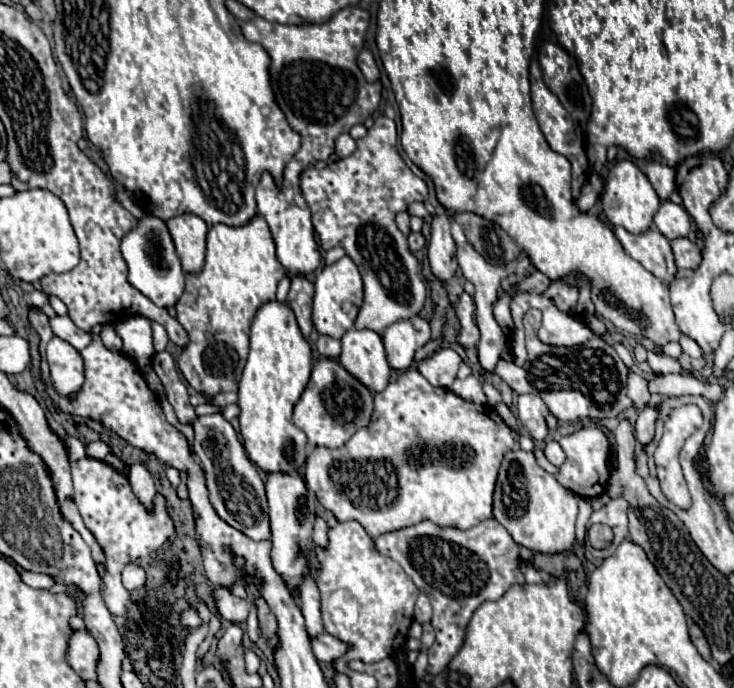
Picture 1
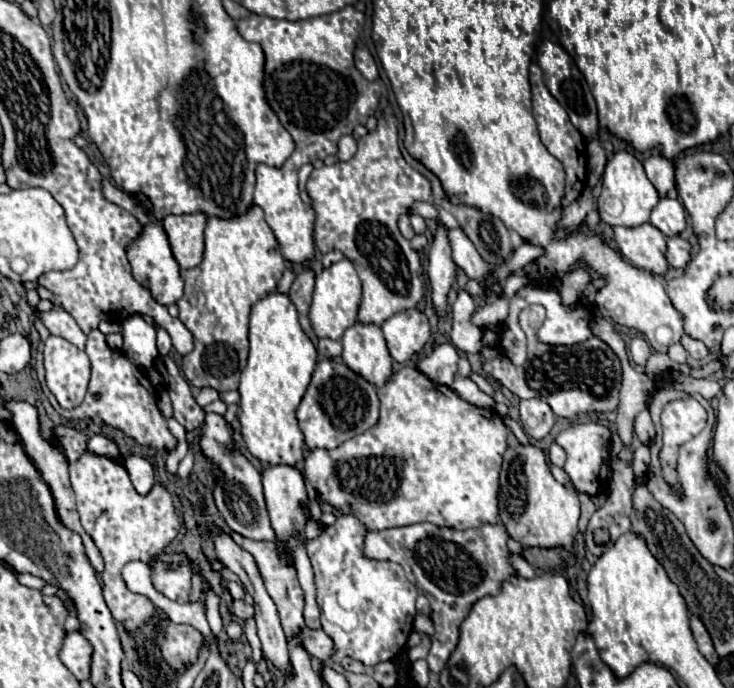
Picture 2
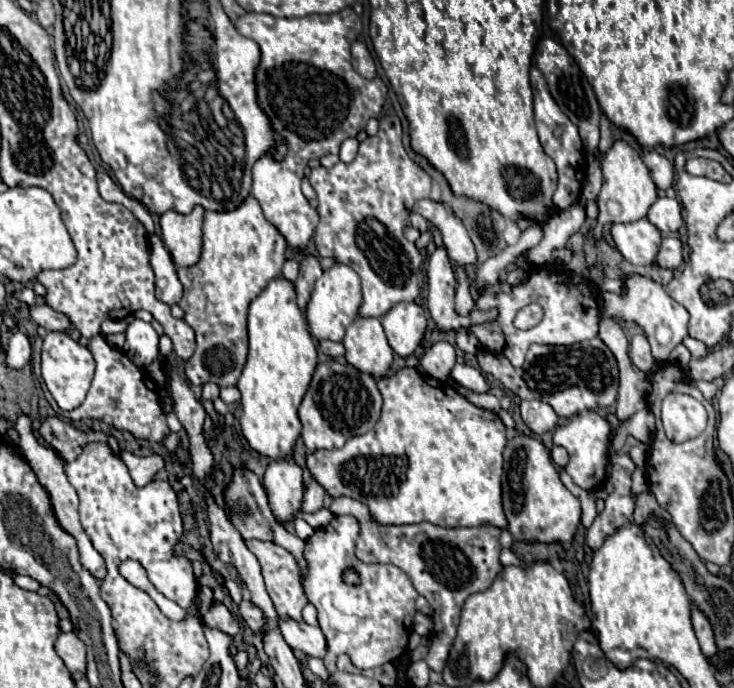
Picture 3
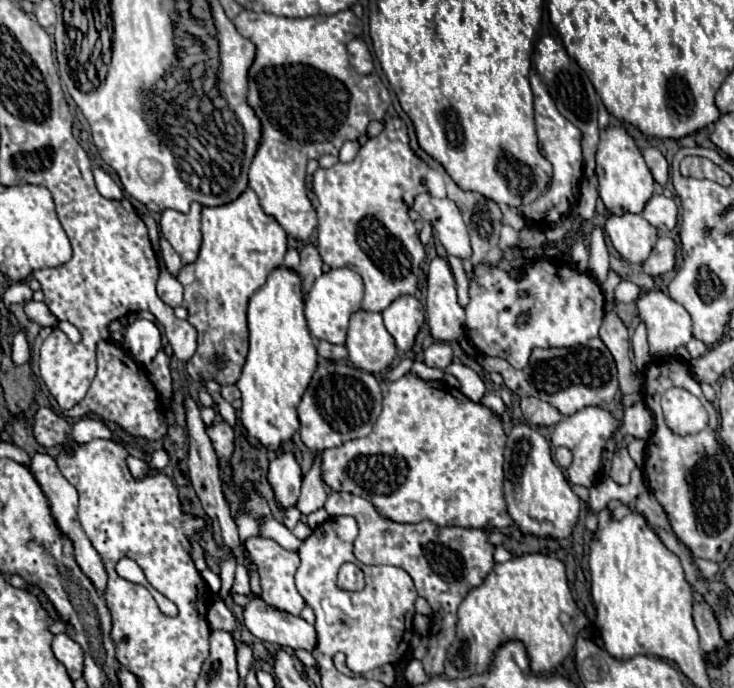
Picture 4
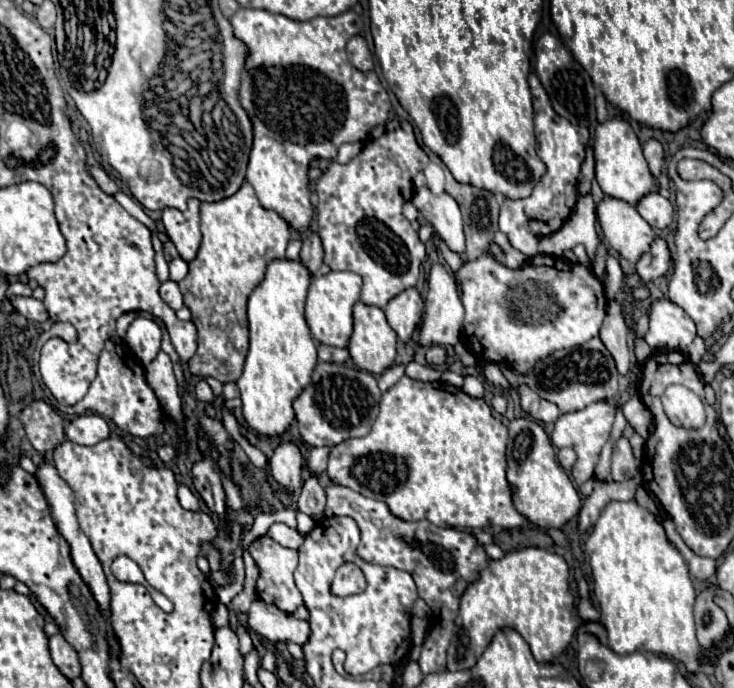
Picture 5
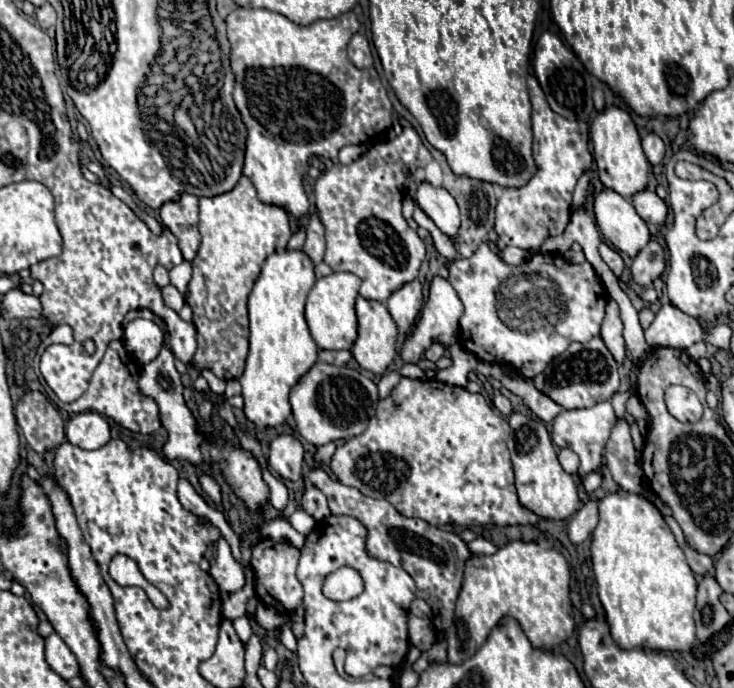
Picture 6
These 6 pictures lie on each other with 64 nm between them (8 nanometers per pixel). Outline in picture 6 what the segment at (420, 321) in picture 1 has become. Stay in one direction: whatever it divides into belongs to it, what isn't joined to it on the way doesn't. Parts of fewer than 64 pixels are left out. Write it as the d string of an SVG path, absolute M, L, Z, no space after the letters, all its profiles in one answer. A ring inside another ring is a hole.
M412 280L412 282L406 282L402 288L398 288L386 302L394 322L398 324L398 328L402 332L410 332L418 314L420 314L420 308L422 308L422 284L420 280Z

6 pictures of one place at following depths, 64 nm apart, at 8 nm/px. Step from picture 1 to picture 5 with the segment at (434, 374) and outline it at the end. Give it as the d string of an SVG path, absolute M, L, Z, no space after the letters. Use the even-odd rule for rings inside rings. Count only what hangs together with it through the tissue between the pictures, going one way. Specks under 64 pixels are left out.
M430 346L426 350L426 360L428 360L428 364L444 364L446 350L442 346Z

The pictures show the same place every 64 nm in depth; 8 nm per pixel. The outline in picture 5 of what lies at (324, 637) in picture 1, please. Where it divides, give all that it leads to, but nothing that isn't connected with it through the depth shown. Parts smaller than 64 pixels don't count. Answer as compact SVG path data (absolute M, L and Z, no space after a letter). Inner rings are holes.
M256 598L248 610L248 626L270 642L304 644L310 634L306 620L296 620L292 614L278 610L274 604L264 604Z

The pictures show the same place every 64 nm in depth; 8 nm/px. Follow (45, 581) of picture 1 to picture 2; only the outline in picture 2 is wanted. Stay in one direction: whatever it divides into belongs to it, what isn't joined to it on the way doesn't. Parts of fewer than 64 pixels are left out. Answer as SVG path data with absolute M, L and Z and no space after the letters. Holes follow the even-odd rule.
M18 574L18 582L22 586L28 586L28 588L34 588L34 590L40 590L42 586L46 586L46 582L42 578L36 578L32 574Z

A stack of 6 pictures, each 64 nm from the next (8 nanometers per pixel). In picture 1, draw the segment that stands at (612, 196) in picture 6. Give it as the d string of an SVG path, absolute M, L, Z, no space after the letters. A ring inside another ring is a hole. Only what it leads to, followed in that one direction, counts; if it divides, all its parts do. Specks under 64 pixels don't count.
M616 226L614 234L620 240L624 252L638 260L656 278L660 278L662 282L670 282L674 278L676 266L670 242L660 234L656 226L650 226L642 234L632 234L622 226Z

